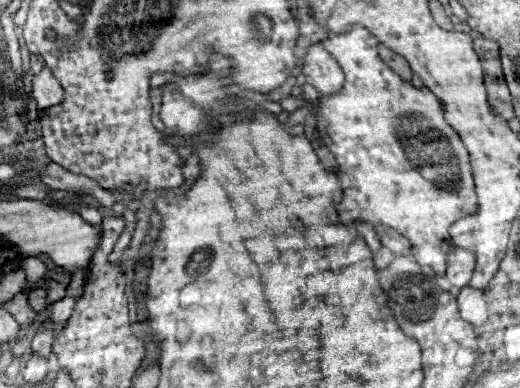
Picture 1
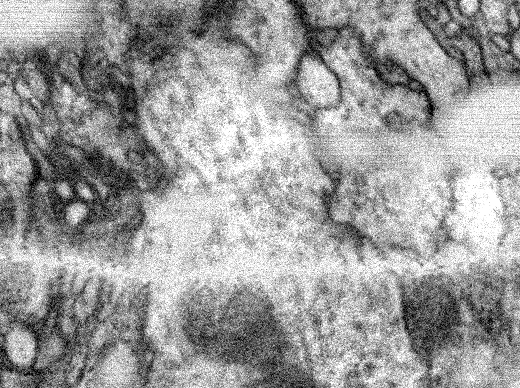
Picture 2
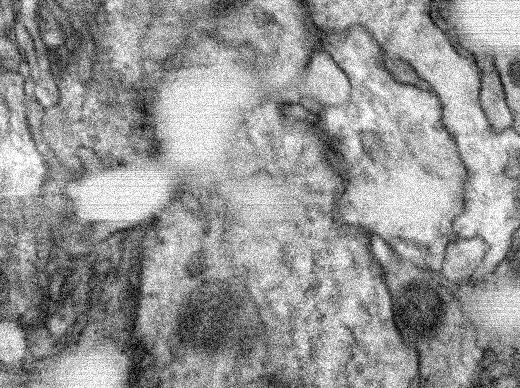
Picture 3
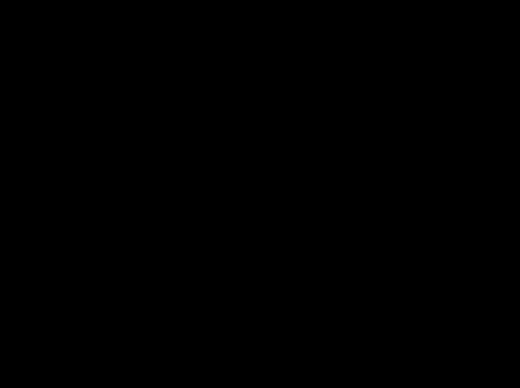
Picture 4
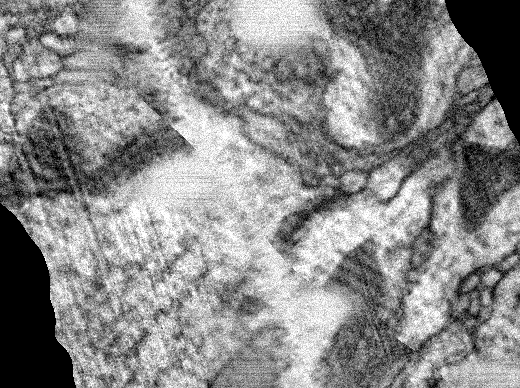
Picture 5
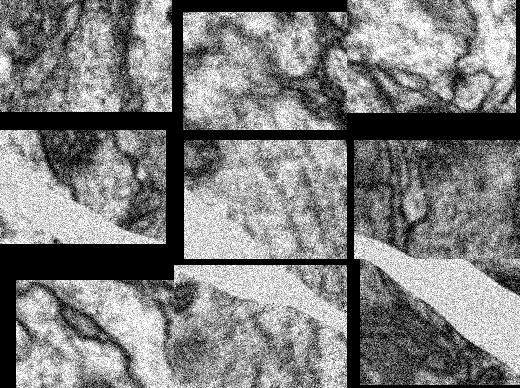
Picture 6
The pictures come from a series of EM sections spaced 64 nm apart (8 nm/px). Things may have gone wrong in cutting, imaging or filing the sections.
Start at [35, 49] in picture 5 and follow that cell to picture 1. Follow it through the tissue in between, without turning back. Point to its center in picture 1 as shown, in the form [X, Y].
[42, 344]

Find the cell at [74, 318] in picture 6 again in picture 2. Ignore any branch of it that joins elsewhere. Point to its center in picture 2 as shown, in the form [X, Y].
[390, 75]

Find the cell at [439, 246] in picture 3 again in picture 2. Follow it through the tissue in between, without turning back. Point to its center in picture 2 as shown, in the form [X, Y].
[404, 204]

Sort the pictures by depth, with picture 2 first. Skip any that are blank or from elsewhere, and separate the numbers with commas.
2, 3, 6, 1, 5

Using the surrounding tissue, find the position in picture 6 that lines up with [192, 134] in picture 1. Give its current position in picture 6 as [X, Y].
[217, 117]

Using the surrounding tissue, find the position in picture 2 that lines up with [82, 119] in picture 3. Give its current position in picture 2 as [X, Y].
[71, 119]

